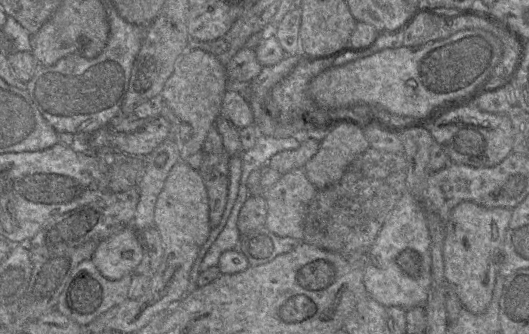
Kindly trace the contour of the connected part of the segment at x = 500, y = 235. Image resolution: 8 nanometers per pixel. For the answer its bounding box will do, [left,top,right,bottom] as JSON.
[444,201,512,314]

